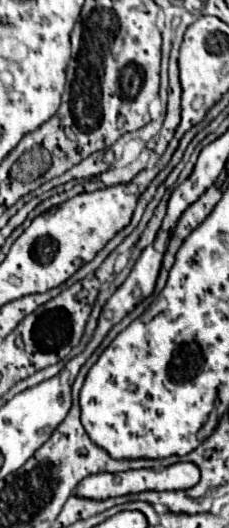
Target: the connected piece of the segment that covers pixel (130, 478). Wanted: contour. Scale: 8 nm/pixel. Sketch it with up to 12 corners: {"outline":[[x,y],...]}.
{"outline":[[179,461],[153,469],[95,473],[77,495],[109,499],[141,491],[189,489],[199,467]]}

